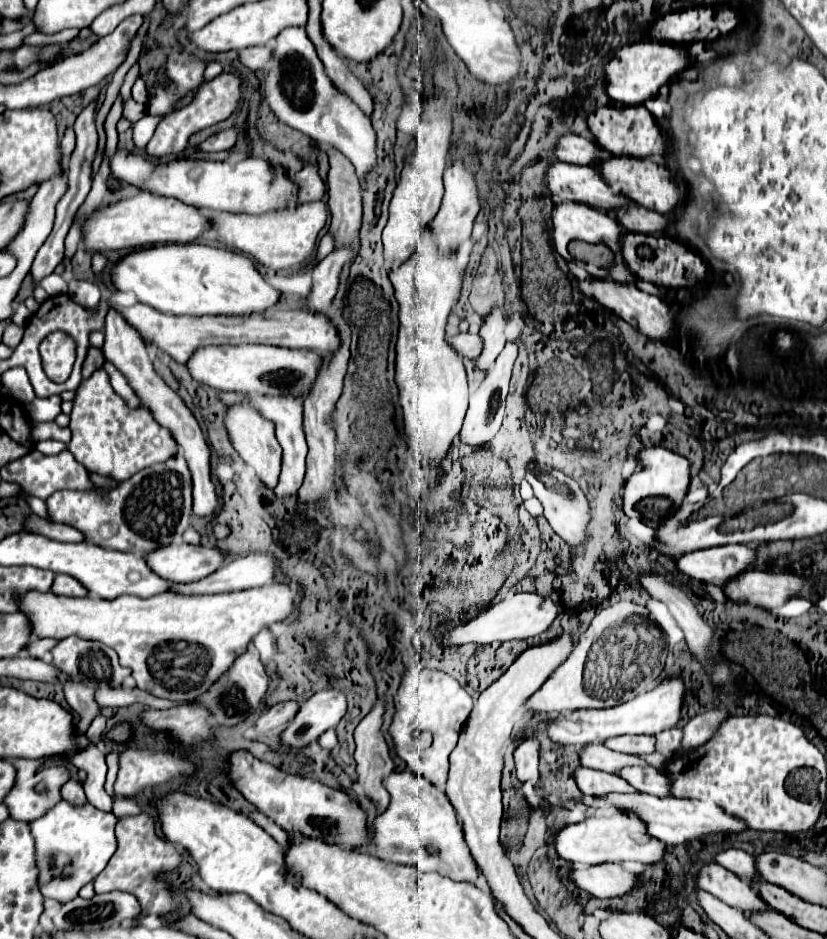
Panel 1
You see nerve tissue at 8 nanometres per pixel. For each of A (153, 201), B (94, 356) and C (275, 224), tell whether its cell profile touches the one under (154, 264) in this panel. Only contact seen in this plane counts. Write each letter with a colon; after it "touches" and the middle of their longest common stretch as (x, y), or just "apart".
A: touches (164, 244)
B: apart
C: touches (239, 251)

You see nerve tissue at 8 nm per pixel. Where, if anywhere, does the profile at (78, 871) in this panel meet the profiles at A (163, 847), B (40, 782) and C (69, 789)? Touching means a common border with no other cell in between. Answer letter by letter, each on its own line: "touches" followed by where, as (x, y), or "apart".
A: touches (112, 854)
B: touches (46, 812)
C: touches (74, 805)

